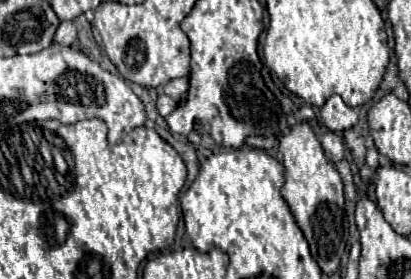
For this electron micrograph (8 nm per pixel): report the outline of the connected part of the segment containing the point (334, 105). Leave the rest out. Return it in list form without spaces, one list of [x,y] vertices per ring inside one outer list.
[[[331,95],[327,103],[321,107],[321,121],[327,129],[335,133],[343,133],[357,125],[357,111],[343,103],[339,95]]]

